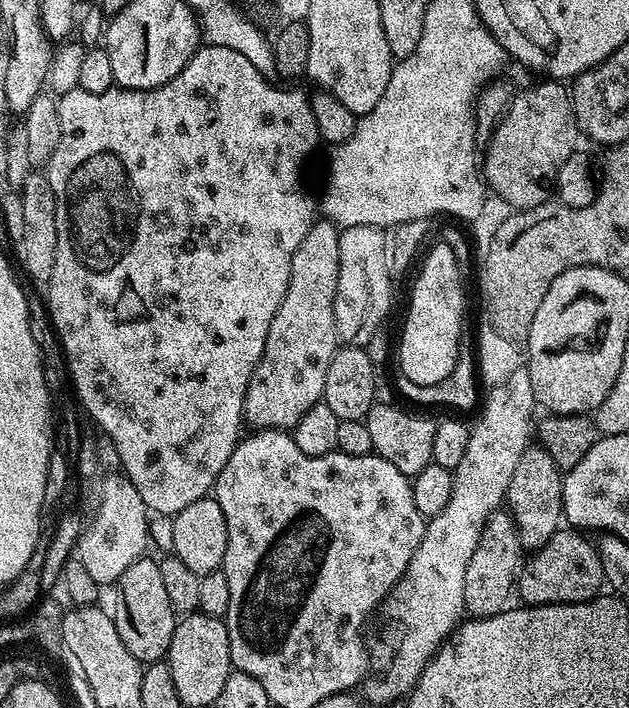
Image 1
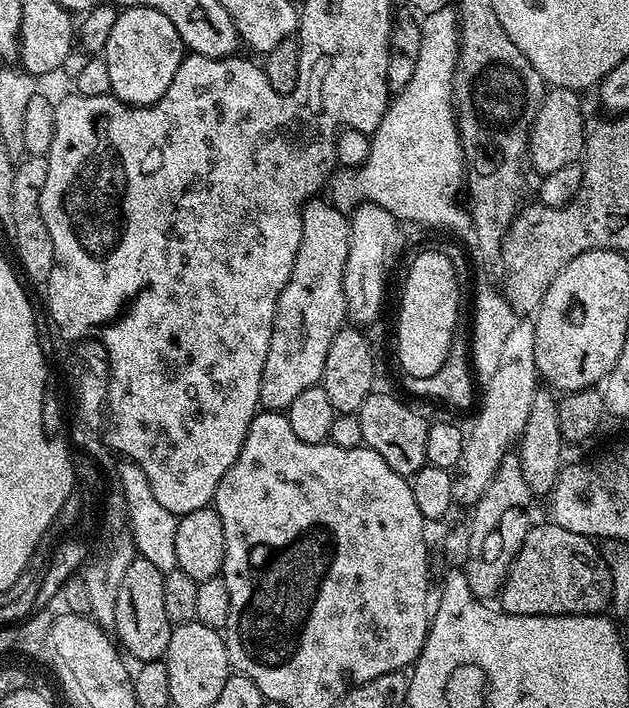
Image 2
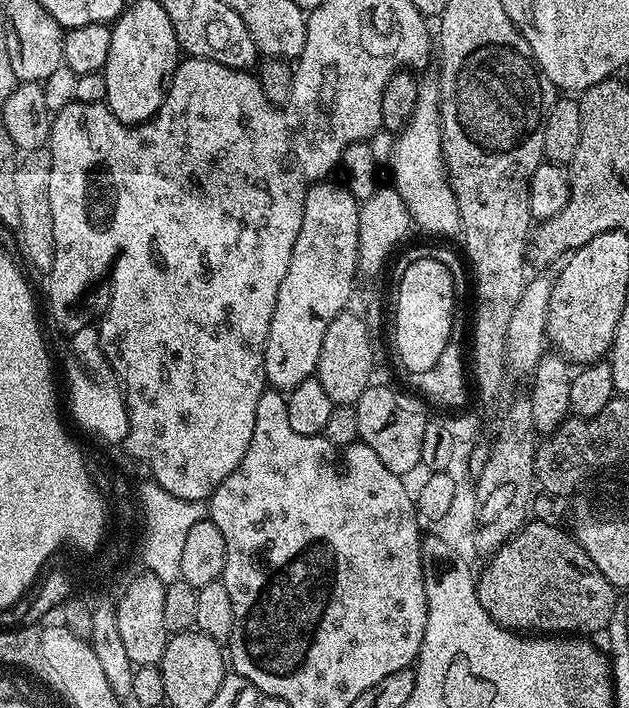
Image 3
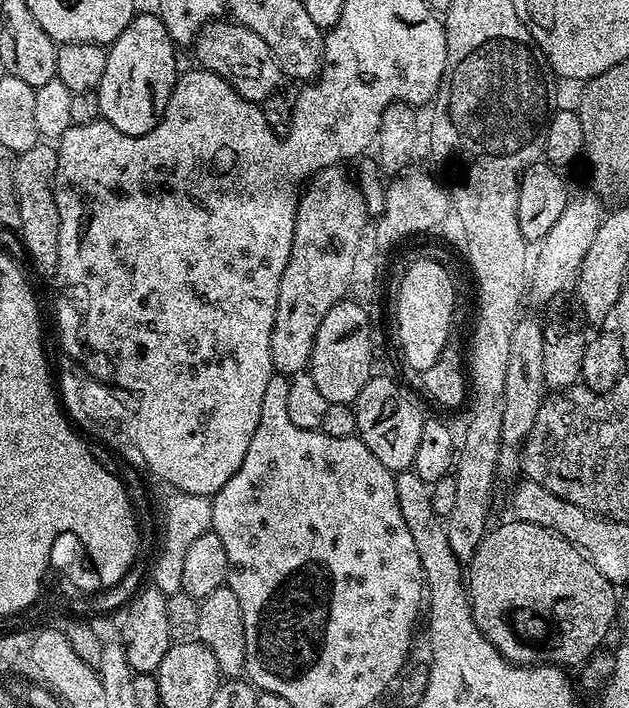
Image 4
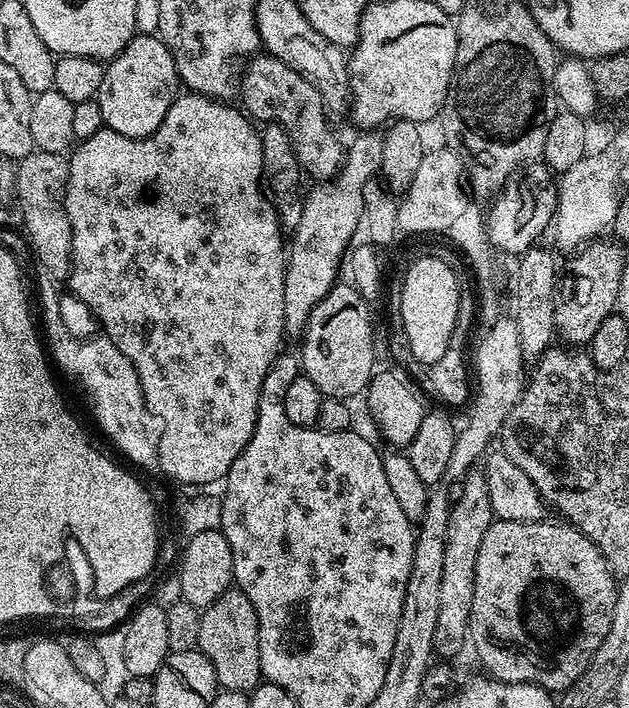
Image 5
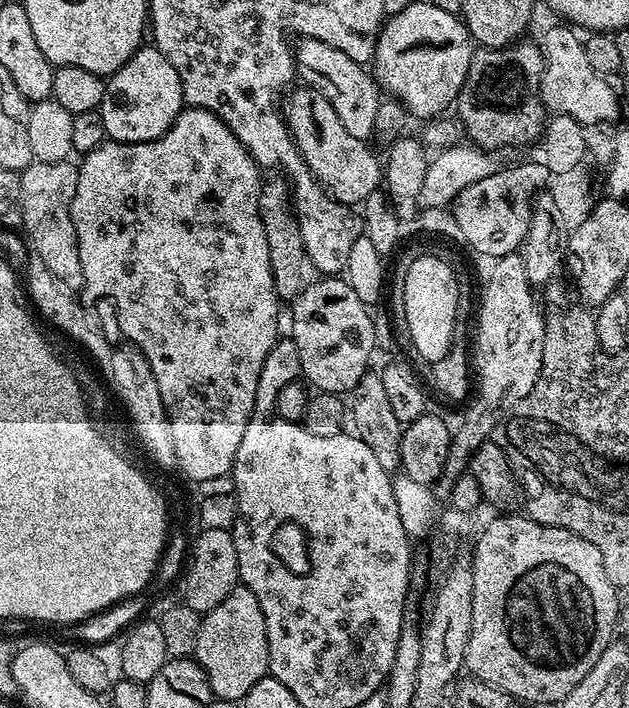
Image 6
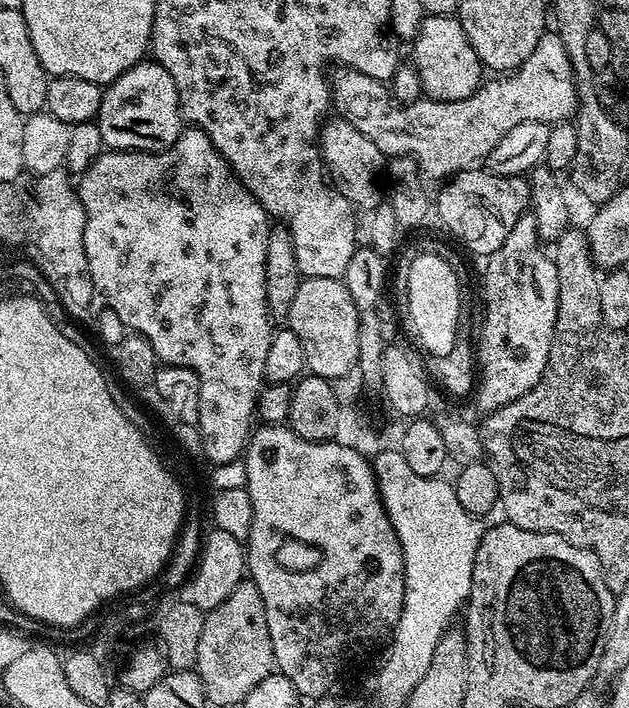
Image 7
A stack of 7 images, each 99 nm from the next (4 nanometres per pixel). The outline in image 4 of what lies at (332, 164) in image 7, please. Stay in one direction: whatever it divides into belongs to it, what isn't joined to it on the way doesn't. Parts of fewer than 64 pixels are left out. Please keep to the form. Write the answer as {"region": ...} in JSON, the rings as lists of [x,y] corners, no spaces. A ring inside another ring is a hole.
{"region":[[[211,19],[201,28],[192,50],[203,69],[221,76],[248,101],[260,104],[269,95],[277,93],[281,89],[281,82],[284,82],[280,64],[266,42],[254,31],[235,21]]]}

